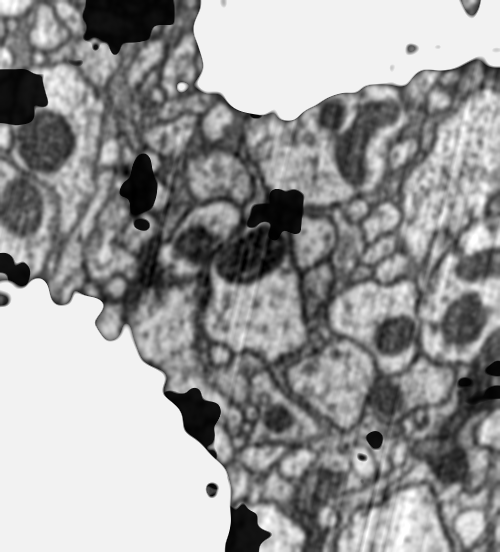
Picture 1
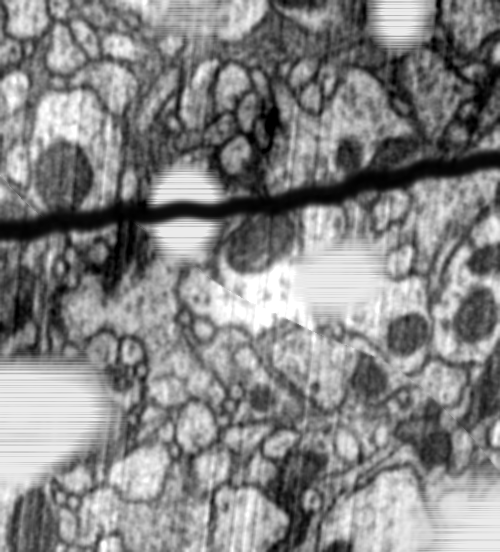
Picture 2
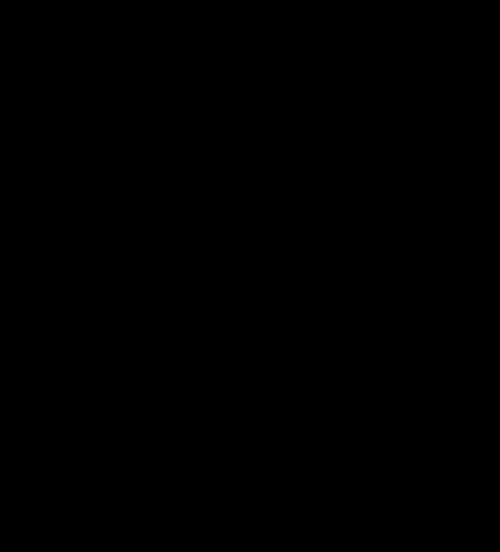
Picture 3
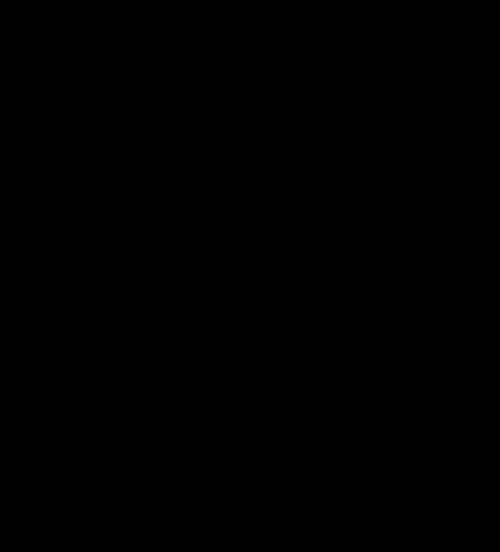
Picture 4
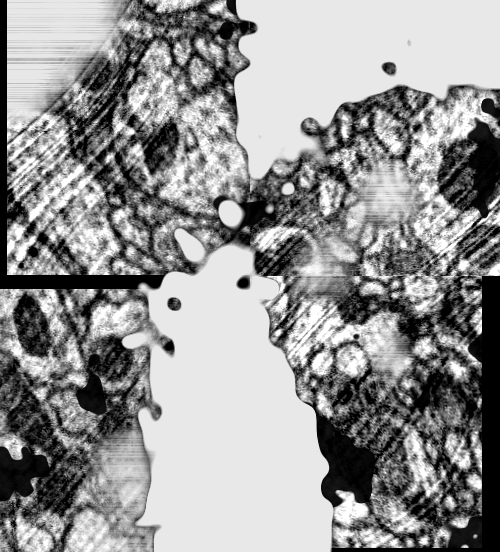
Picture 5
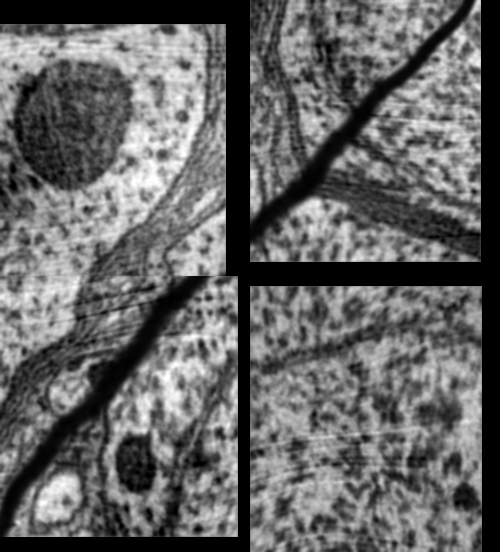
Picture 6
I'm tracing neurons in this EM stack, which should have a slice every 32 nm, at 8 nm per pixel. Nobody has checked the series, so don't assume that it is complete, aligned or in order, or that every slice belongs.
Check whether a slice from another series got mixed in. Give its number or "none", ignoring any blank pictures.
6

